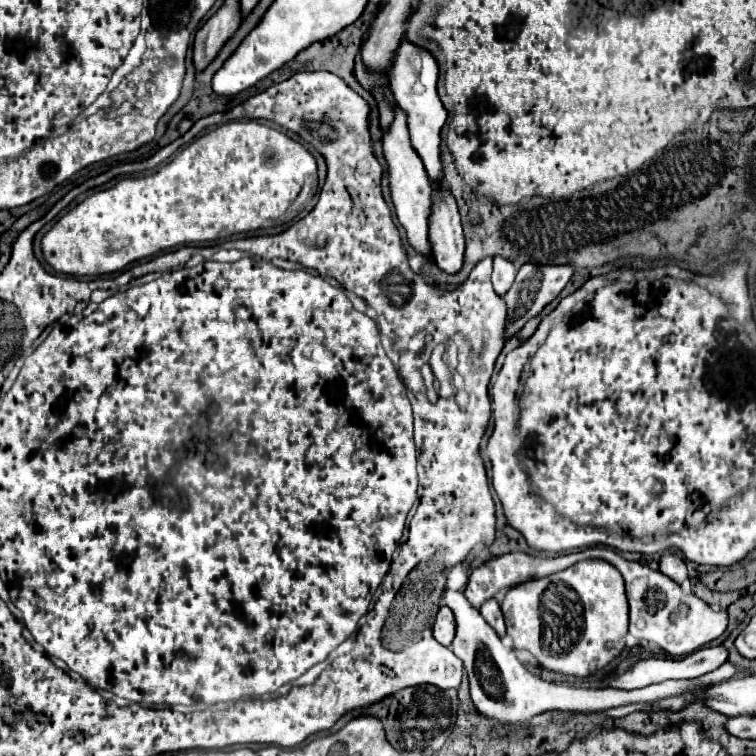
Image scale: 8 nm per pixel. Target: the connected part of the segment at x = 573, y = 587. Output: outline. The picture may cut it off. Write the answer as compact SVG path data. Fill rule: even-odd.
M586 560L558 574L546 576L544 580L532 580L528 584L520 584L520 588L508 590L502 602L502 614L508 636L512 638L516 650L528 650L542 668L566 676L586 678L602 670L626 648L624 638L628 634L629 605L624 592L624 580L620 572L612 568L612 564L602 560Z

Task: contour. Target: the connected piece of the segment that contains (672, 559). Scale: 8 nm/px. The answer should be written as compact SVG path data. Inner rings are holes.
M666 554L660 560L660 572L666 574L670 580L674 580L676 584L682 584L688 580L688 570L682 558L674 556L674 554Z

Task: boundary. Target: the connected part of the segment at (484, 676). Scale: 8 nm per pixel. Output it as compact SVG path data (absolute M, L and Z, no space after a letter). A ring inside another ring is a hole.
M446 590L442 604L450 606L456 616L456 638L452 642L454 654L464 662L464 670L470 678L470 698L474 708L480 716L488 720L498 720L506 724L522 724L532 720L534 716L548 712L548 710L566 710L566 712L602 712L608 708L624 706L624 704L642 704L642 702L656 702L656 698L668 698L688 692L690 688L704 688L726 682L736 674L732 664L722 664L718 670L704 674L694 680L676 680L676 682L662 682L652 684L642 690L622 690L622 688L604 688L604 690L584 690L564 684L544 682L538 676L530 674L526 666L516 658L512 648L506 648L496 632L484 622L480 612L468 604L462 592Z

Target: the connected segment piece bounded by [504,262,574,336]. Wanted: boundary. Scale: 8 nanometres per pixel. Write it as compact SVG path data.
M522 264L512 288L506 292L504 300L508 304L508 322L506 322L506 336L516 334L524 322L532 316L536 316L548 302L552 302L560 290L566 286L566 282L572 278L574 266L572 264Z

